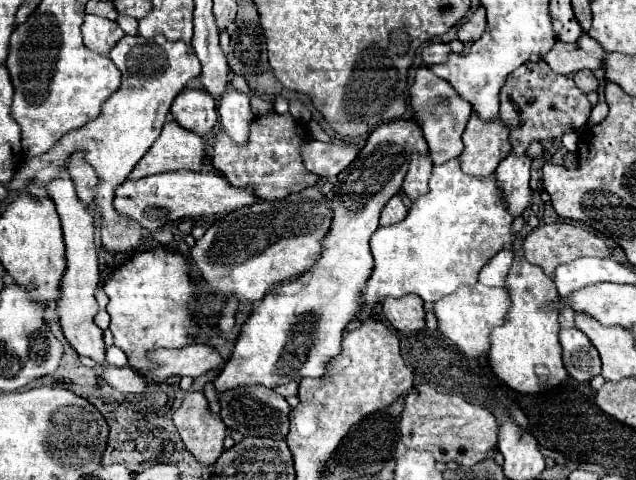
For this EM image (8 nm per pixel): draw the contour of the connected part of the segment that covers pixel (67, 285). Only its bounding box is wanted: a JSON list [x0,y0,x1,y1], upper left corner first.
[46,168,106,364]

